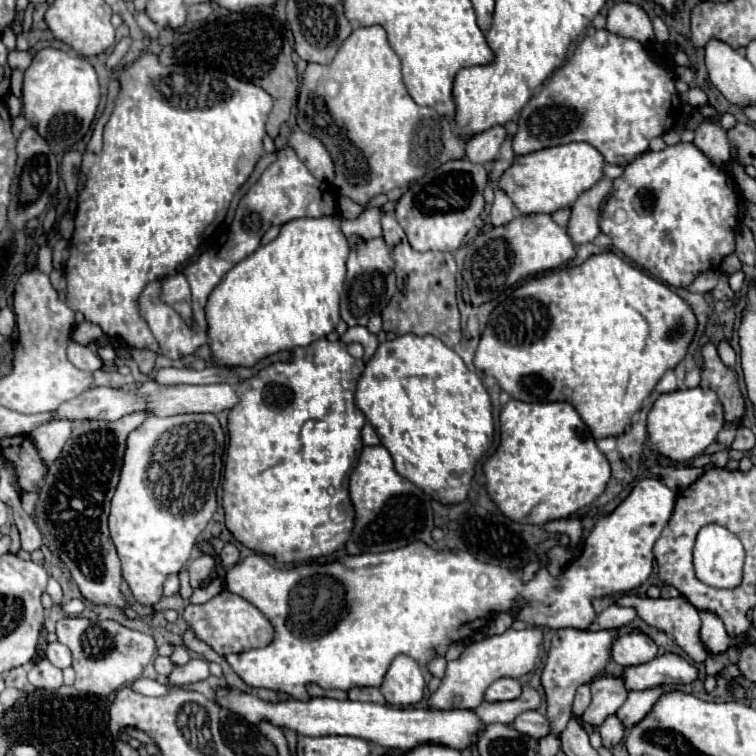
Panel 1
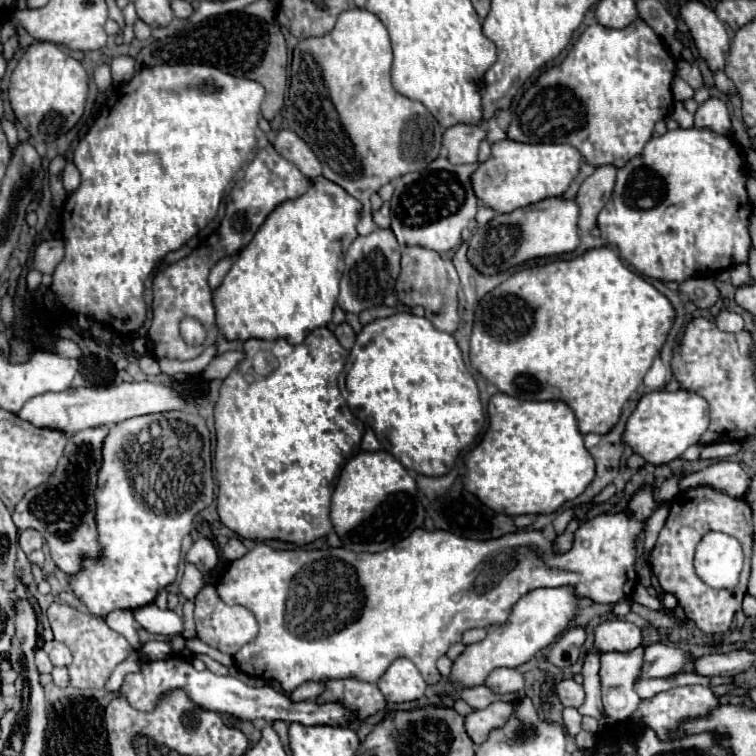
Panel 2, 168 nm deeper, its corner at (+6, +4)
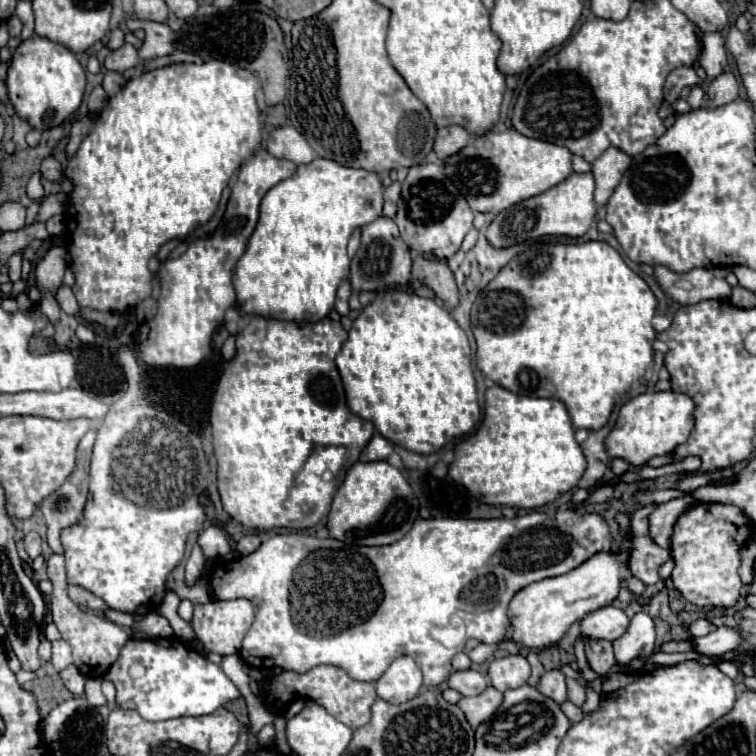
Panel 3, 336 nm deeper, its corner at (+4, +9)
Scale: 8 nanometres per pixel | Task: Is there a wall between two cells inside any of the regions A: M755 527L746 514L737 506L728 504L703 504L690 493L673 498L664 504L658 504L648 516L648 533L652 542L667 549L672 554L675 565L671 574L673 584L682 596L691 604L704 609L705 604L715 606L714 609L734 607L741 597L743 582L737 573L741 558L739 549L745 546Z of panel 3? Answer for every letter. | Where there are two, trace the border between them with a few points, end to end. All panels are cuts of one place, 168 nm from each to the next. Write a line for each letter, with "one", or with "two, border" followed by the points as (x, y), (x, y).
A: two, border (699, 502), (687, 509), (676, 520), (673, 526), (670, 550)

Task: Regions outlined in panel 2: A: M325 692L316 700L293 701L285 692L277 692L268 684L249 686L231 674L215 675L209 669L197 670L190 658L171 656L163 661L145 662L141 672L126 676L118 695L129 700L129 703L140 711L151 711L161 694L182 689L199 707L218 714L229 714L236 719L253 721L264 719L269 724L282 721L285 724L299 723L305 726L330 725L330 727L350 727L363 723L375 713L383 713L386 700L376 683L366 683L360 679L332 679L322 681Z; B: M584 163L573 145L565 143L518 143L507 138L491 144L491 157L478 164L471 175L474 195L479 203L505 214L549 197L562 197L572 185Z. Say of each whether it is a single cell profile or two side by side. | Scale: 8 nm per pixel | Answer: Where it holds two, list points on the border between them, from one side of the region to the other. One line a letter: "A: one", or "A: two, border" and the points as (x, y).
A: two, border (315, 700), (339, 700), (356, 712), (359, 722)
B: one

